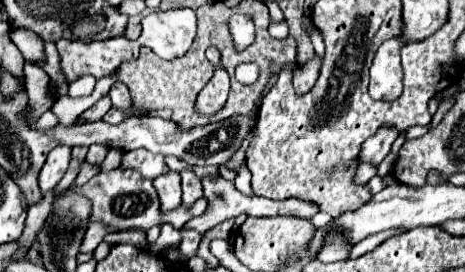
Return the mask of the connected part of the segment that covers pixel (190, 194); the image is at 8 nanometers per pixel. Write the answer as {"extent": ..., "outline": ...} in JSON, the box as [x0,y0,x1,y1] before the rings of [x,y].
{"extent":[182,171,203,209],"outline":[[[182,171],[182,207],[188,209],[199,198],[203,197],[201,180],[192,171]]]}

